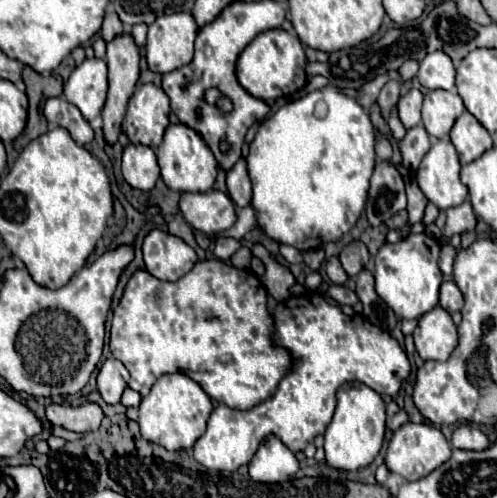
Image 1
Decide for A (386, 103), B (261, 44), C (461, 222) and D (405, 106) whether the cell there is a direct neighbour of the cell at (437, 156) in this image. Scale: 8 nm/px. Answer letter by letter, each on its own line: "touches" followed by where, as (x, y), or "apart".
A: apart
B: apart
C: touches (456, 206)
D: apart

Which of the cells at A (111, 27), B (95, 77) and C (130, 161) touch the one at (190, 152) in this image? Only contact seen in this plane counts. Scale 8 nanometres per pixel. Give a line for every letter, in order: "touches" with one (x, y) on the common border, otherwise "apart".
A: apart
B: apart
C: touches (158, 163)

